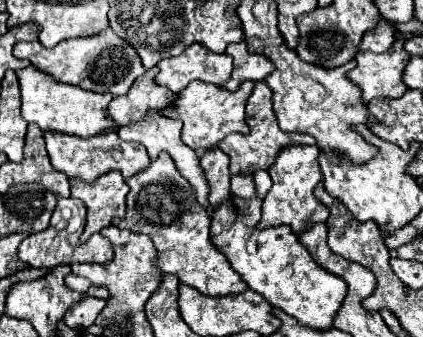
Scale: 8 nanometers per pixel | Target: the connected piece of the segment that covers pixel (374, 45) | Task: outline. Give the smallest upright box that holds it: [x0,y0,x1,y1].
[361,18,399,52]

